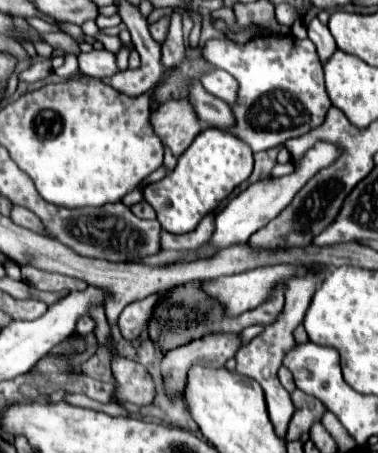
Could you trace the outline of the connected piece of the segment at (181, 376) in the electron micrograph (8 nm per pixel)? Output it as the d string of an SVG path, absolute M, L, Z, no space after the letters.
M204 335L204 339L194 339L194 343L186 343L174 351L168 351L162 359L162 371L170 381L170 391L182 395L186 387L186 371L192 365L208 365L208 367L224 367L228 359L236 355L242 347L240 335Z

